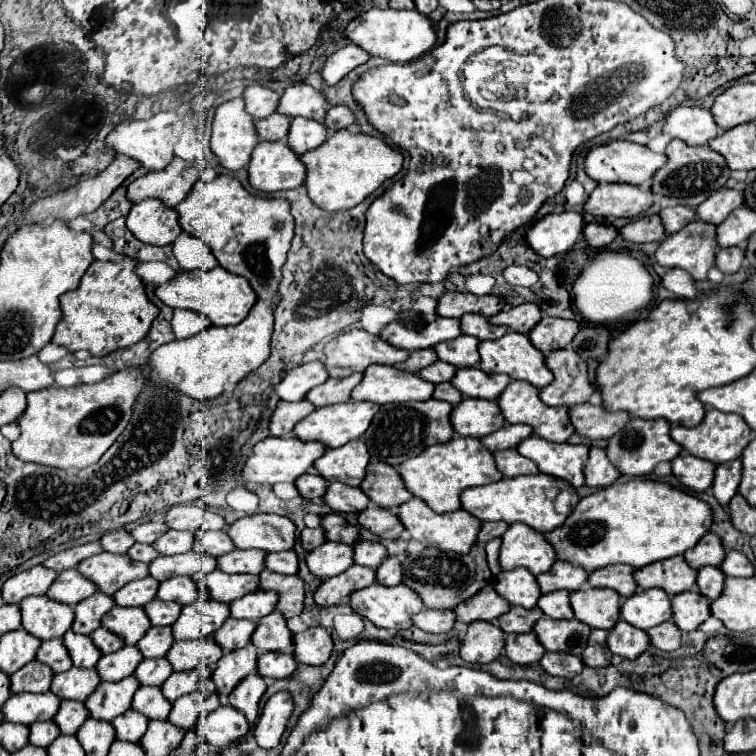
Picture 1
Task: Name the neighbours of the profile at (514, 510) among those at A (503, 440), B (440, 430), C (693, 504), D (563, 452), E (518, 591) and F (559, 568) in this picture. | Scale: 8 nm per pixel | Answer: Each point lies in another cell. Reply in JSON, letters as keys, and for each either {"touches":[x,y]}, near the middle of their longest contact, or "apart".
{"A":"apart","B":"apart","C":{"touches":[557,526]},"D":{"touches":[549,474]},"E":"apart","F":"apart"}

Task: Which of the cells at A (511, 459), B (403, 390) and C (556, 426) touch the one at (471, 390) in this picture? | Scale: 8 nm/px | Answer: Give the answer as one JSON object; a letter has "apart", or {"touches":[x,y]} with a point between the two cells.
{"A":"apart","B":"apart","C":{"touches":[503,390]}}

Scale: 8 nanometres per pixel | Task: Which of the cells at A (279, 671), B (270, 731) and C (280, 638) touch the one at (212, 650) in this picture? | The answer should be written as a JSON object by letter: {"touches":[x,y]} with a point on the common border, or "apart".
{"A":"apart","B":"apart","C":"apart"}

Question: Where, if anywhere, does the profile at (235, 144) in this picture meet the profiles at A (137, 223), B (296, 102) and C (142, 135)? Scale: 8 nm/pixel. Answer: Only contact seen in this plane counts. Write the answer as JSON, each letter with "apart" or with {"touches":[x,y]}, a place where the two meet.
{"A":"apart","B":"apart","C":"apart"}

